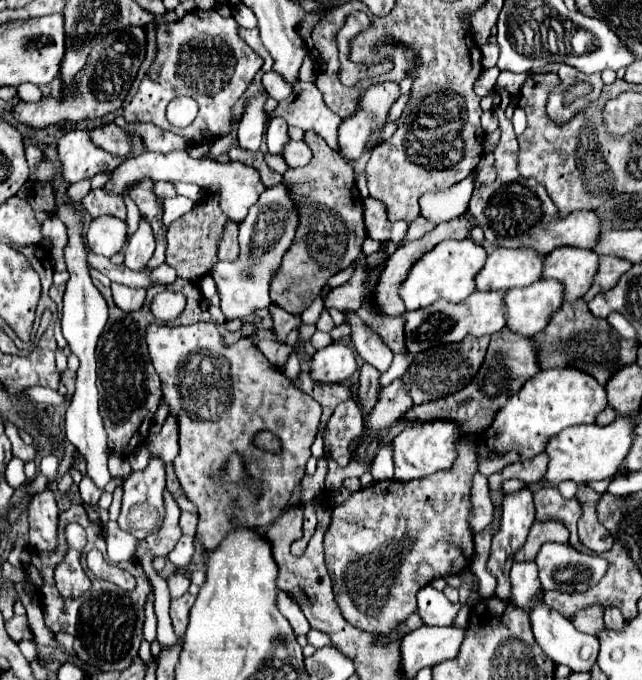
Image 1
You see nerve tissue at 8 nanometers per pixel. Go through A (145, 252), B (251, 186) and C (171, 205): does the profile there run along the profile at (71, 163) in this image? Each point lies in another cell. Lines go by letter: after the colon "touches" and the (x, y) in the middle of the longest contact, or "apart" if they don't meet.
A: apart
B: touches (128, 159)
C: apart

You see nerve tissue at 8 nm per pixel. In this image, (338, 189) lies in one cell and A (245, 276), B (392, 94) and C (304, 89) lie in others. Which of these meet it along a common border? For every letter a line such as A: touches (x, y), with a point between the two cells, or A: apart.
A: touches (291, 241)
B: touches (343, 159)
C: touches (322, 139)

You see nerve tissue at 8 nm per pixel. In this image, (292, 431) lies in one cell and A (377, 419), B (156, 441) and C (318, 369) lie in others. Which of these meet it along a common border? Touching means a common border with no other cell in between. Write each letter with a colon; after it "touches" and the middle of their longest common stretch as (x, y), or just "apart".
A: apart
B: touches (177, 437)
C: apart

